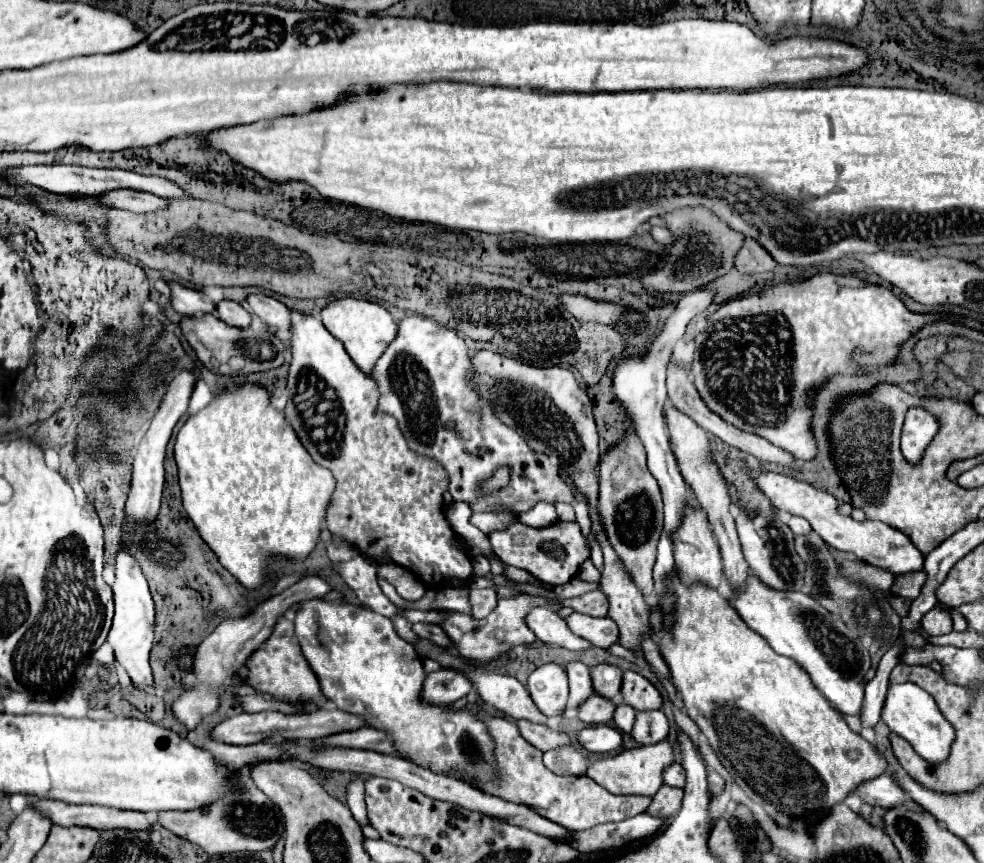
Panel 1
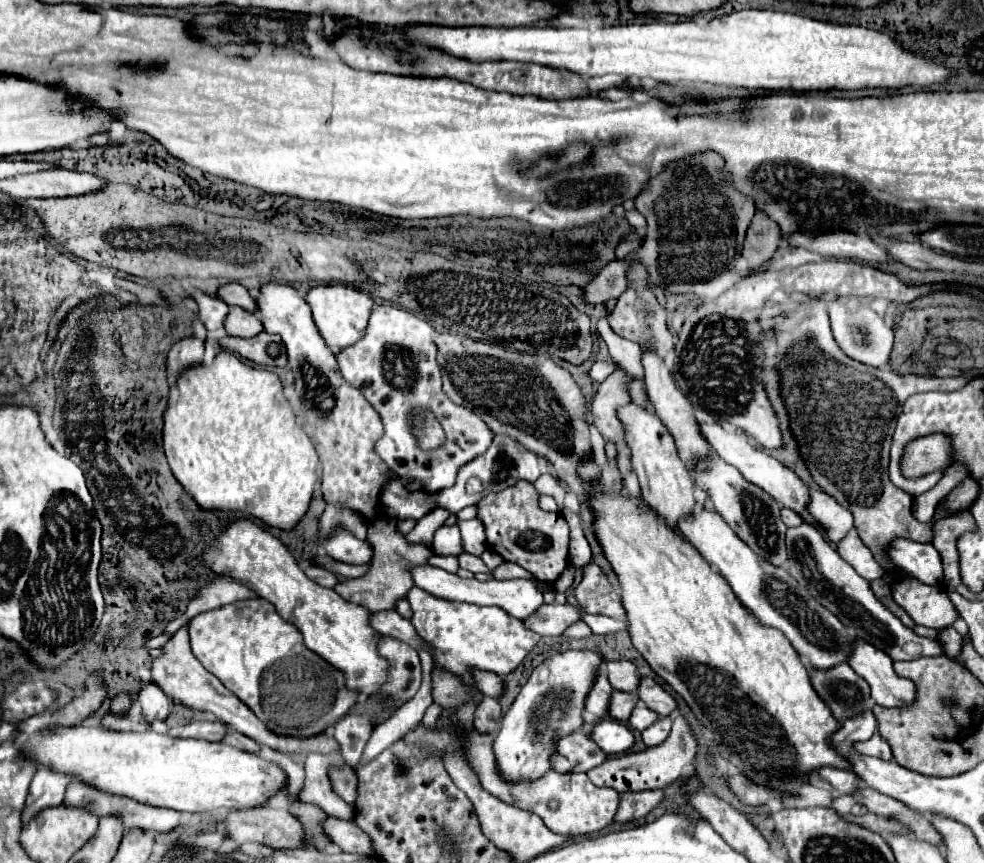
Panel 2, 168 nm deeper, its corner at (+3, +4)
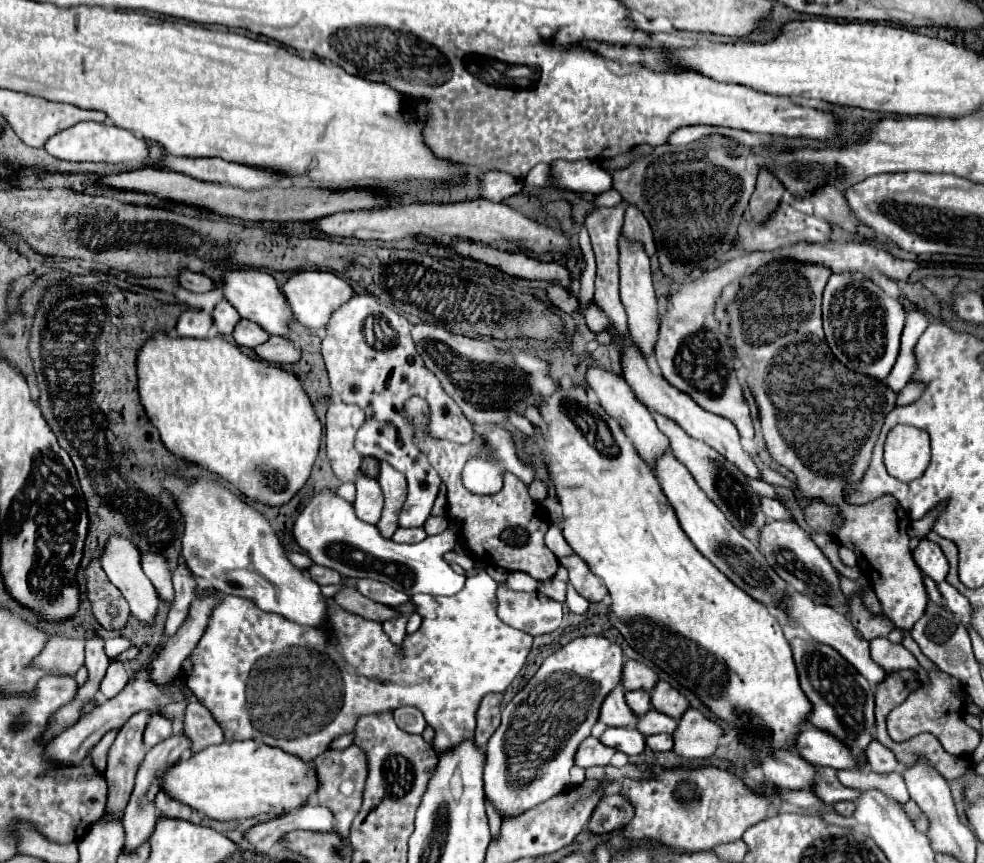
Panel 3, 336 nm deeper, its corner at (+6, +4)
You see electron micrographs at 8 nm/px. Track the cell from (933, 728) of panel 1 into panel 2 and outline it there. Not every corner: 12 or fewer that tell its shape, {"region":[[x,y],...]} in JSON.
{"region":[[871,644],[855,646],[849,666],[883,708],[917,700],[911,680]]}

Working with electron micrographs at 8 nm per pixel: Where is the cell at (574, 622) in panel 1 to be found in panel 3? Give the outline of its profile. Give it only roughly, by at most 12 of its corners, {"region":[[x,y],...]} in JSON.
{"region":[[498,584],[496,612],[530,636],[560,626],[564,608],[542,592]]}

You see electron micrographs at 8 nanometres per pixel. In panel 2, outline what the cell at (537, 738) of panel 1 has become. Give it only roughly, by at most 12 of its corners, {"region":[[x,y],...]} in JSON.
{"region":[[563,736],[557,752],[573,772],[589,772],[607,758],[589,736]]}

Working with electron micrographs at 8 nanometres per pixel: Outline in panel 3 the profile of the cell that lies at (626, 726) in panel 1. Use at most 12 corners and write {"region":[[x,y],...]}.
{"region":[[650,710],[638,720],[644,736],[672,734],[678,720]]}

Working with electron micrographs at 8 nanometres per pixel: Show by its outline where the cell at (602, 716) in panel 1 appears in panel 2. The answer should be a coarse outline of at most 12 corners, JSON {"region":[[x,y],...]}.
{"region":[[613,690],[609,716],[627,722],[637,694]]}

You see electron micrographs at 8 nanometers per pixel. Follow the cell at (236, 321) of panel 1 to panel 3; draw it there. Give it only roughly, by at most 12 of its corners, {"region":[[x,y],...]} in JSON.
{"region":[[240,320],[232,338],[238,346],[256,348],[270,338],[264,328]]}

